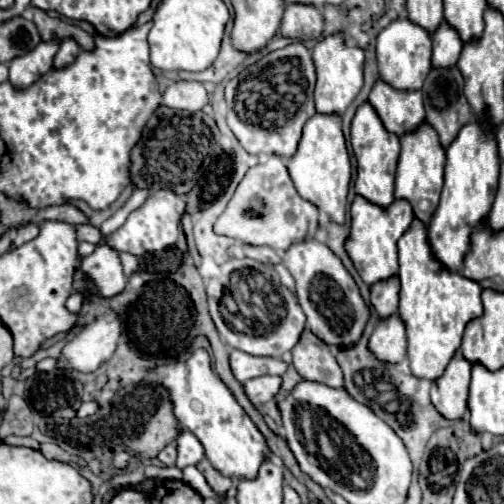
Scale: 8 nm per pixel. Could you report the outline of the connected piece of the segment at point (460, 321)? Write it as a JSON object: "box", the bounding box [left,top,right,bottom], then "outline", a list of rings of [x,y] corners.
{"box":[399,218,483,380],"outline":[[[413,218],[411,226],[407,228],[407,232],[399,238],[399,280],[401,280],[401,302],[399,302],[399,314],[407,326],[407,340],[409,340],[409,366],[411,372],[417,378],[429,378],[435,380],[443,374],[443,370],[447,368],[449,360],[453,358],[453,354],[459,350],[461,346],[461,338],[463,338],[463,330],[467,326],[469,320],[477,318],[483,312],[481,306],[481,284],[475,280],[465,278],[459,272],[451,272],[447,270],[435,256],[429,244],[429,236],[427,236],[427,222]]]}

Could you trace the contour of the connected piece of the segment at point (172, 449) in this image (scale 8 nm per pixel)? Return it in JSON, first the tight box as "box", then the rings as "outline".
{"box":[157,444,177,466],"outline":[[[169,444],[165,446],[159,456],[157,456],[165,466],[175,466],[175,458],[177,458],[177,446],[175,444]]]}

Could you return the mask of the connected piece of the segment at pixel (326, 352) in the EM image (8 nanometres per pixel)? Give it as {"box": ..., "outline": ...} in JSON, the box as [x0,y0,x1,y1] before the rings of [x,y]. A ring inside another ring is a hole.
{"box":[293,328,343,388],"outline":[[[309,328],[303,330],[301,340],[293,348],[293,366],[303,380],[343,388],[343,372],[335,356],[331,354],[329,346],[323,344]]]}

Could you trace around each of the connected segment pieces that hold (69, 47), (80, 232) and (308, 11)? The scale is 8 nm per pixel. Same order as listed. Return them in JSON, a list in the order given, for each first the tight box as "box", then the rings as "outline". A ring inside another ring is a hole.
[{"box":[53,40,81,68],"outline":[[[73,40],[61,42],[59,52],[55,54],[55,60],[53,60],[53,68],[65,68],[65,66],[69,66],[71,62],[75,62],[75,58],[77,58],[79,52],[81,52],[81,48],[77,46],[77,42],[73,42]]]},{"box":[77,224,101,244],"outline":[[[81,224],[81,226],[77,226],[77,240],[79,240],[79,242],[99,244],[101,232],[99,232],[95,226],[91,226],[91,224]]]},{"box":[281,4,323,40],"outline":[[[289,4],[281,18],[281,36],[293,40],[319,40],[323,34],[323,16],[315,6]]]}]

